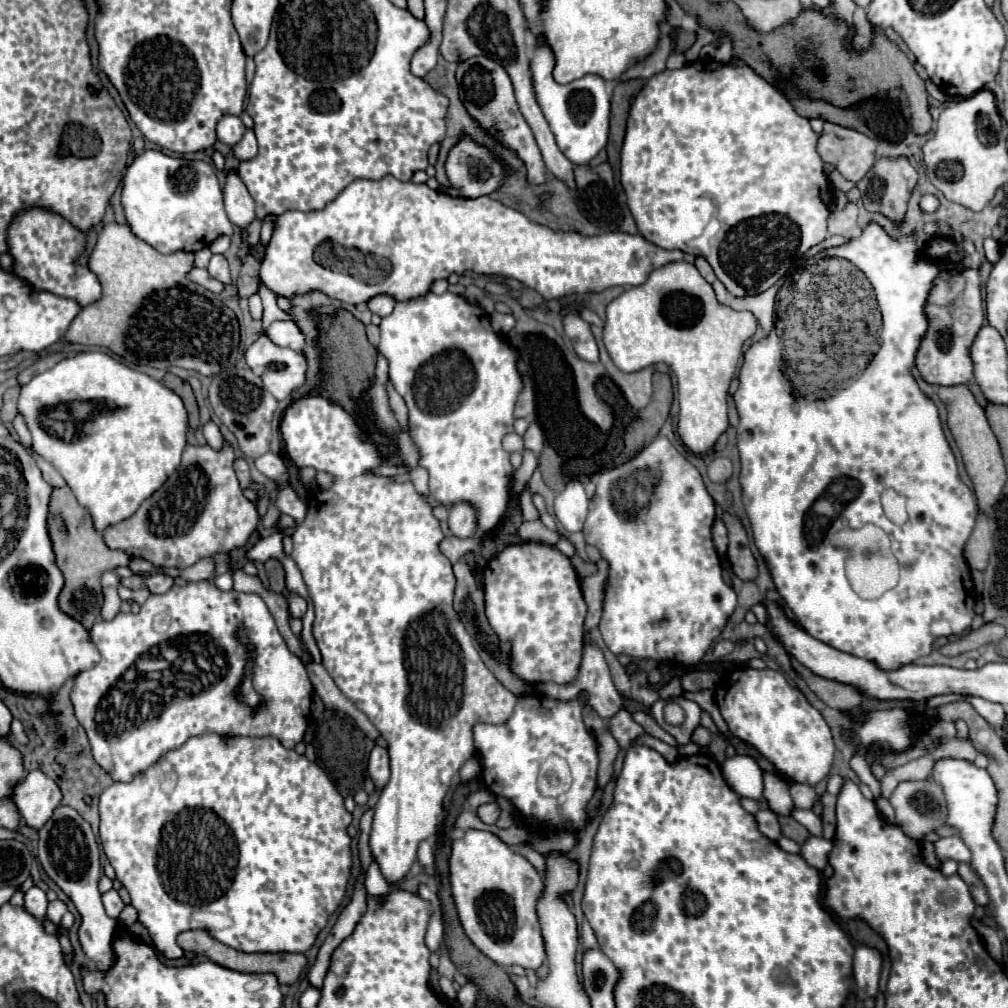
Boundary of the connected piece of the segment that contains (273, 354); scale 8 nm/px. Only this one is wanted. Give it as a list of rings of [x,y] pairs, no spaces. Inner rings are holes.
[[[266,333],[248,347],[246,363],[278,401],[288,399],[306,383],[308,359],[300,351],[278,347],[268,341]]]

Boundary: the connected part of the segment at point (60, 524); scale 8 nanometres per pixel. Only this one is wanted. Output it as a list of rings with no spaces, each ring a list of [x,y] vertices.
[[[68,485],[64,487],[54,487],[52,497],[50,497],[50,511],[48,511],[48,533],[52,541],[52,549],[56,555],[56,565],[60,567],[64,575],[64,589],[58,597],[58,605],[64,613],[80,621],[86,629],[94,625],[94,621],[100,615],[102,607],[102,587],[100,587],[100,575],[104,571],[112,571],[118,565],[128,565],[130,557],[124,551],[118,549],[108,549],[104,543],[104,537],[100,531],[96,531],[94,521],[84,509],[72,489]]]

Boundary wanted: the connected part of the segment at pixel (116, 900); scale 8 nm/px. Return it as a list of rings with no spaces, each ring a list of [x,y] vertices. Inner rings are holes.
[[[110,889],[108,893],[104,893],[104,907],[108,909],[108,915],[114,917],[114,919],[122,913],[124,905],[122,905],[122,899],[120,899],[120,895],[118,895],[116,889]]]

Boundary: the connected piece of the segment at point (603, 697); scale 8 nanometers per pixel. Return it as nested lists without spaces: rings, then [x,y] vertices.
[[[596,645],[584,647],[580,675],[574,683],[568,683],[568,685],[540,683],[536,687],[536,691],[544,697],[556,697],[560,701],[576,699],[576,695],[580,695],[580,691],[586,691],[588,705],[592,705],[594,711],[606,721],[608,721],[608,717],[612,717],[612,713],[618,713],[620,709],[624,709],[624,701],[612,683],[604,655]]]

